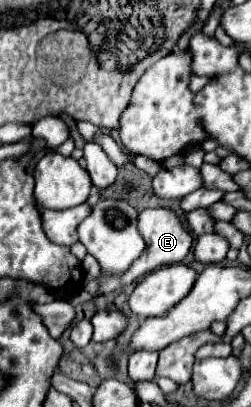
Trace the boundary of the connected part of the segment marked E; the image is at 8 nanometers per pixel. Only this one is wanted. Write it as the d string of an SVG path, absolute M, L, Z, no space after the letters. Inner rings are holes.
M146 209L146 211L142 211L142 213L138 215L138 233L142 235L146 247L144 247L142 255L130 265L130 269L124 271L124 273L120 273L120 275L116 275L116 273L104 273L104 275L100 277L100 287L98 287L96 295L92 297L90 293L82 291L82 293L78 293L78 295L72 299L74 305L84 303L84 301L90 301L90 299L96 299L96 297L106 295L106 293L122 291L124 287L128 287L130 283L134 283L134 281L140 279L142 275L158 269L158 267L162 267L162 265L180 263L180 261L188 255L188 251L190 251L190 247L192 247L192 235L182 227L182 223L178 221L178 217L176 217L172 211L168 211L168 209Z

